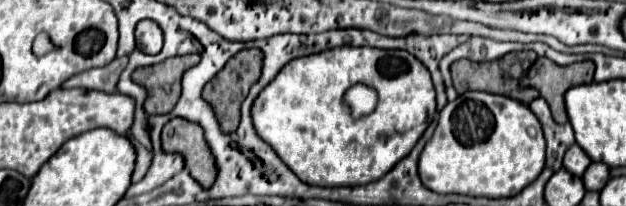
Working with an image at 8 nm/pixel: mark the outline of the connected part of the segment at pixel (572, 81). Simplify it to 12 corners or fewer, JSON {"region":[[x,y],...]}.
{"region":[[537,58],[521,80],[547,100],[557,124],[567,122],[565,92],[593,82],[595,64],[571,66]]}

